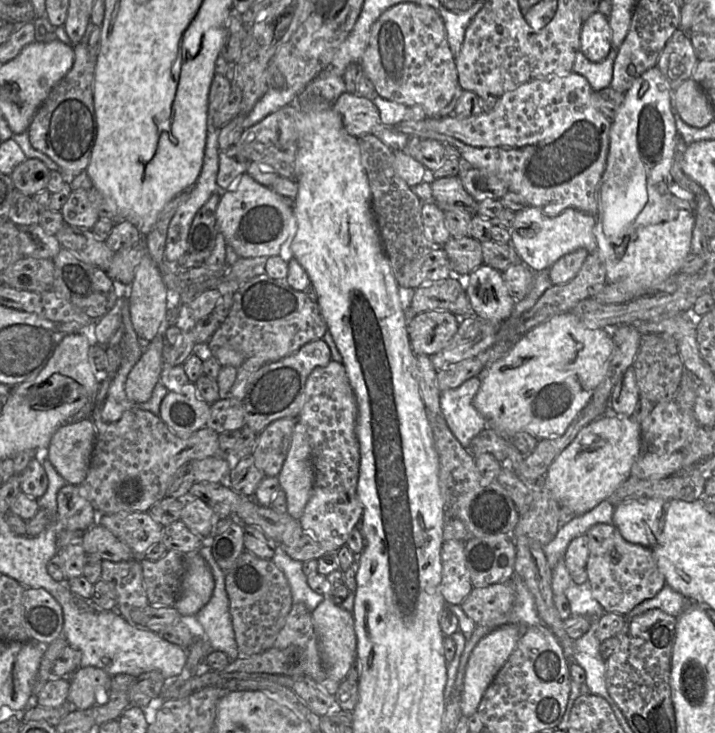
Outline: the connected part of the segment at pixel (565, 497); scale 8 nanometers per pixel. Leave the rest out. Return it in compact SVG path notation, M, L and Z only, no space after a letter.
M614 413L604 414L585 426L575 439L554 459L543 477L545 487L550 491L559 506L569 507L577 516L582 515L605 499L631 476L641 445L641 425L627 416Z

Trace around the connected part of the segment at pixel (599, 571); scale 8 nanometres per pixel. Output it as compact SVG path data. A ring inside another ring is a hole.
M612 523L595 524L586 534L589 557L585 569L592 596L605 612L627 614L643 601L653 598L666 584L651 550L626 541Z

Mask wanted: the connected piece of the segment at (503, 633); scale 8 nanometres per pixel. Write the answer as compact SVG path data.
M507 623L501 625L489 634L482 637L473 648L465 671L465 678L460 699L461 712L464 716L470 717L477 712L480 701L495 678L496 674L502 668L517 641L525 633L528 627L518 624Z

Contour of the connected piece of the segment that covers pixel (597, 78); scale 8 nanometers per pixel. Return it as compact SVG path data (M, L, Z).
M611 47L610 52L600 62L588 60L581 51L576 53L572 72L584 76L594 91L599 91L610 85L613 76L613 65L617 50Z

